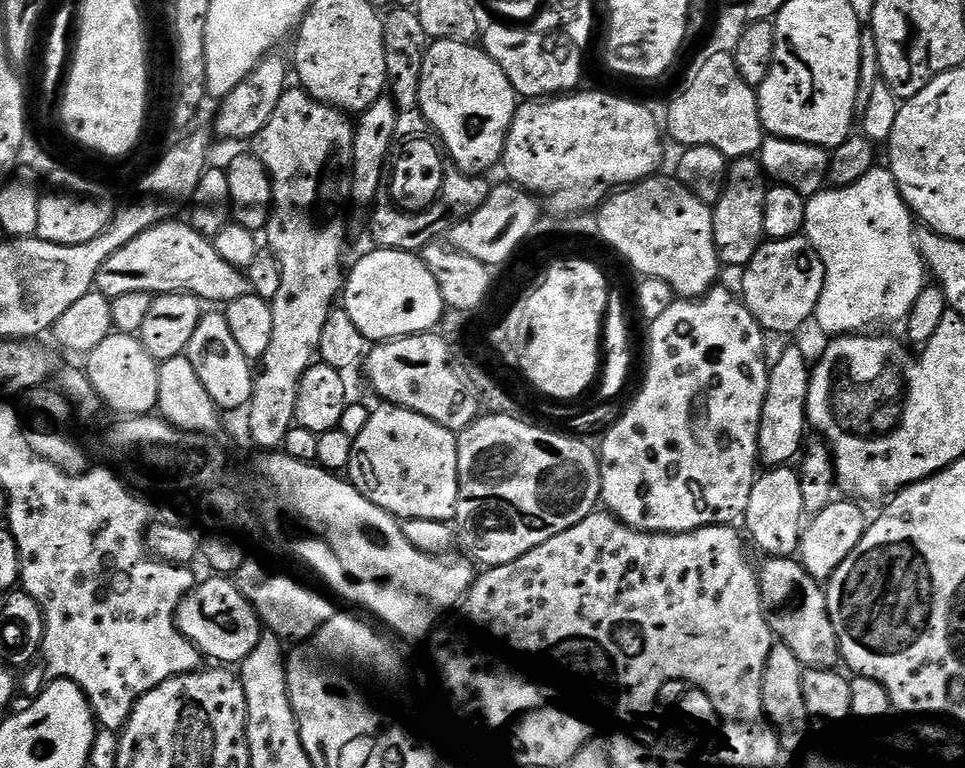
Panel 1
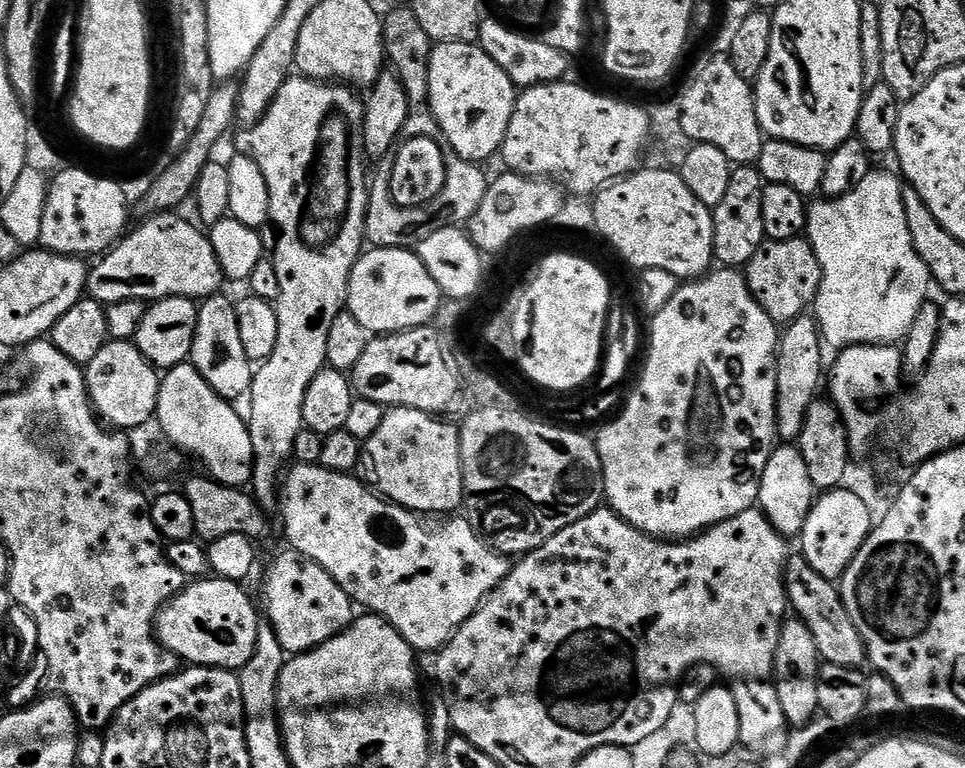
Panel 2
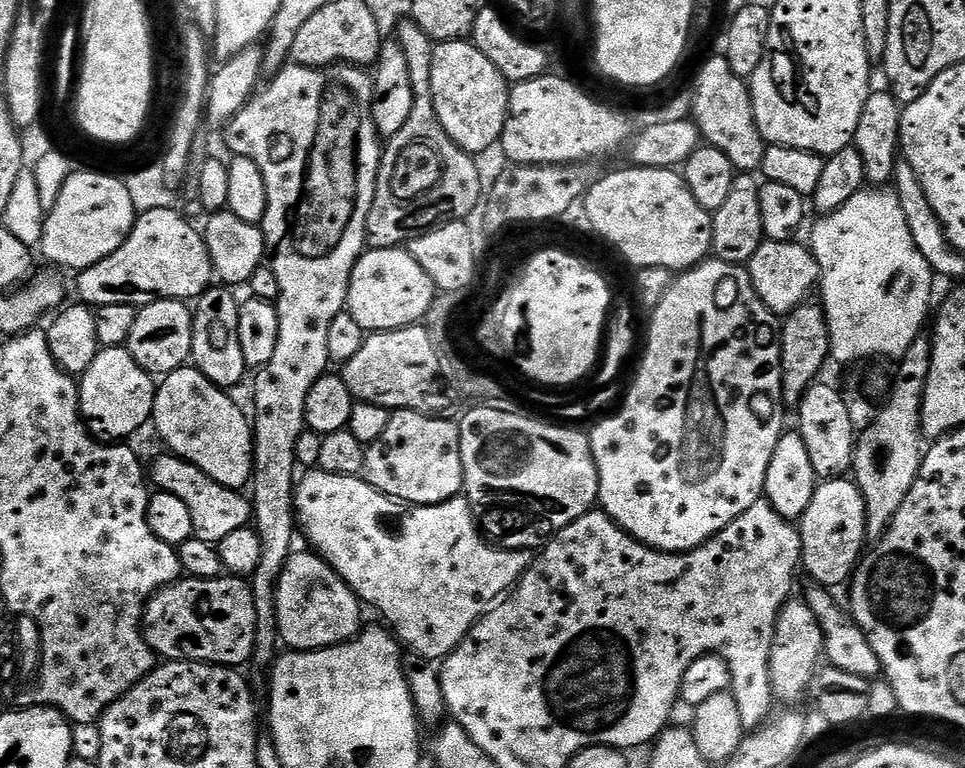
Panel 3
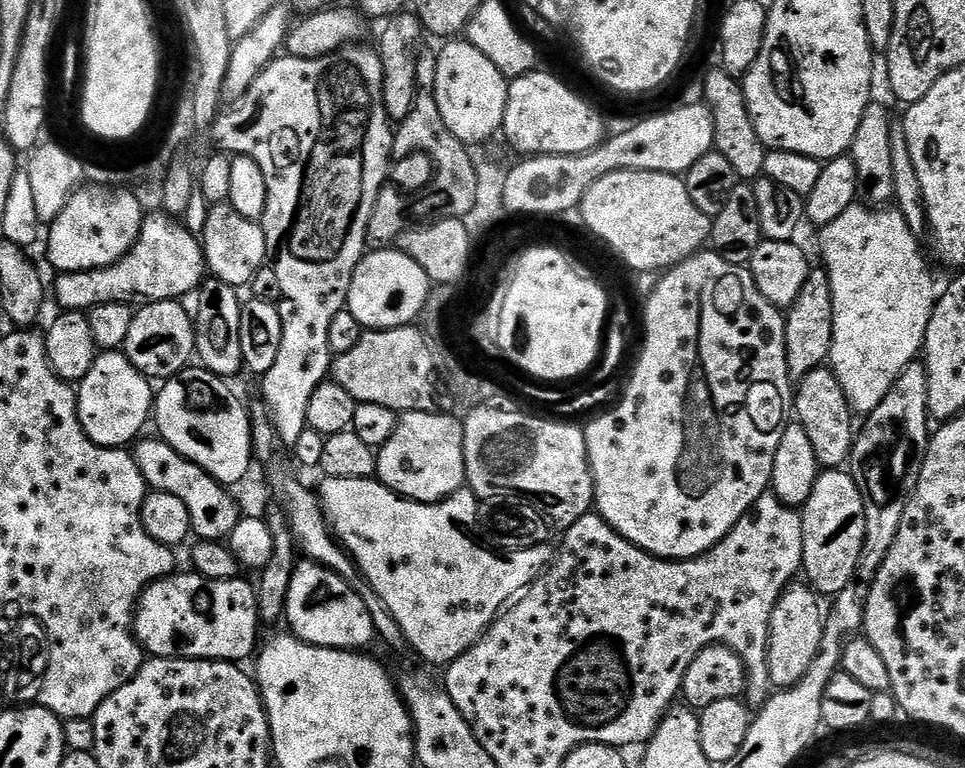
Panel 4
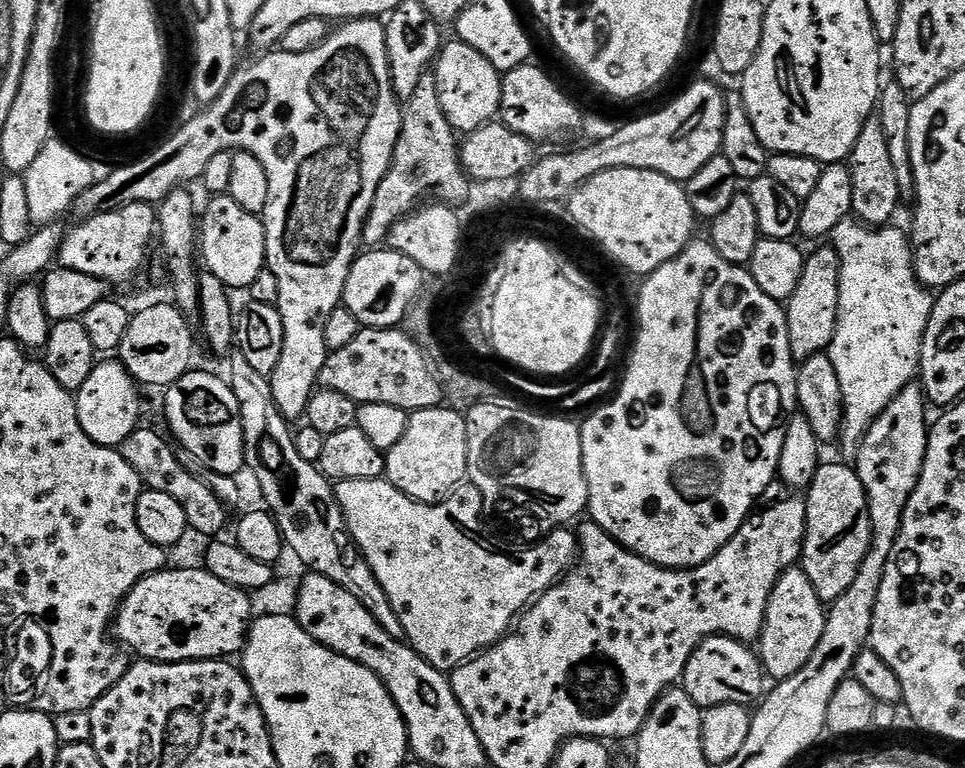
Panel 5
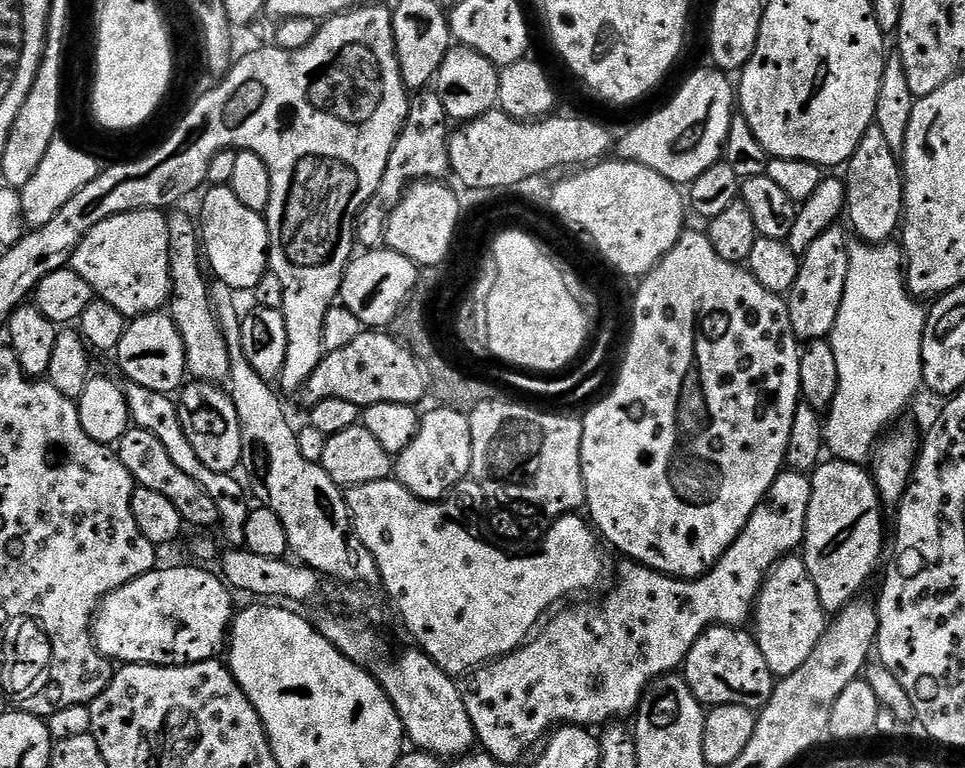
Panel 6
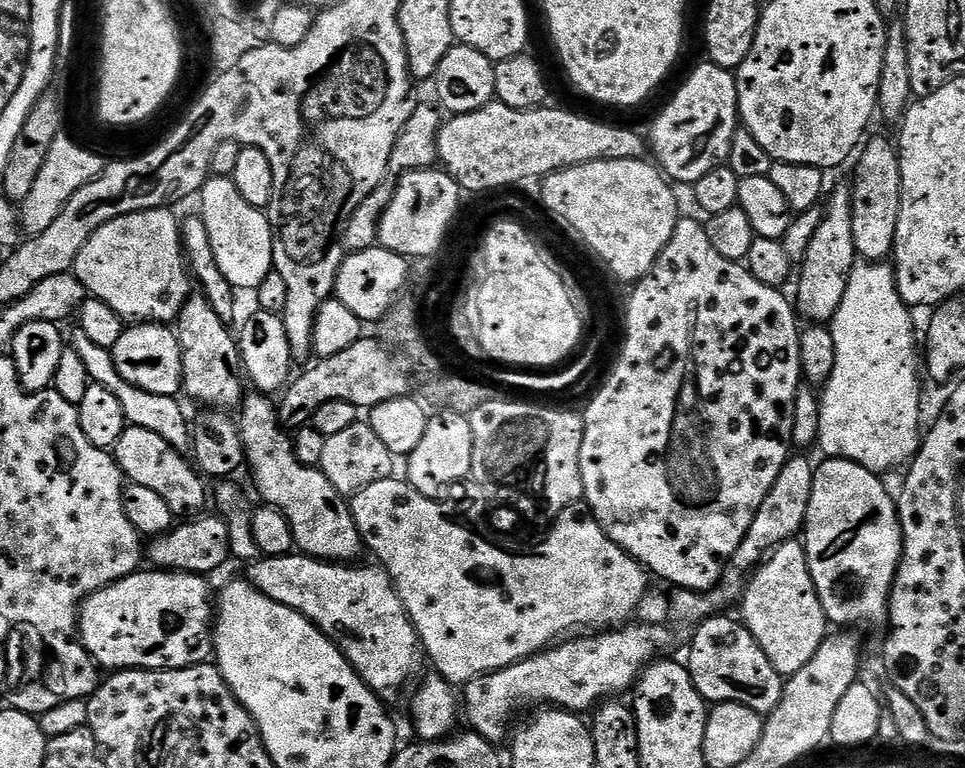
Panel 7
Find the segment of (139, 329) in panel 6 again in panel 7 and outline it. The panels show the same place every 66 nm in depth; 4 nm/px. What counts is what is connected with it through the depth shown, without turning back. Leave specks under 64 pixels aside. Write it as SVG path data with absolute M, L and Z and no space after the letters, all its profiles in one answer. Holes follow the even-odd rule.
M133 323L125 327L122 338L110 349L118 374L139 390L151 394L179 397L184 379L182 378L182 350L175 331L167 324Z

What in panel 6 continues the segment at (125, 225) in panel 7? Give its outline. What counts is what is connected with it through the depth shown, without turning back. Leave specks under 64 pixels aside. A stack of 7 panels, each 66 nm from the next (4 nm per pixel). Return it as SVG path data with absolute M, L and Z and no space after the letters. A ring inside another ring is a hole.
M143 208L137 212L127 212L98 222L86 238L74 250L70 267L92 287L99 299L110 302L114 310L123 316L135 318L149 312L161 311L172 299L172 279L170 278L170 230L168 216L159 208Z

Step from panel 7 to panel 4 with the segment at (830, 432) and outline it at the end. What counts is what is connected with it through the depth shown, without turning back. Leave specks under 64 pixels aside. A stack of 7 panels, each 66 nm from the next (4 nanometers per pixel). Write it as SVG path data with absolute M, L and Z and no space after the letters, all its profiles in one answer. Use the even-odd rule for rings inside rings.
M859 202L851 204L843 214L834 218L830 226L819 229L820 252L824 255L823 267L830 278L834 334L830 367L842 382L846 398L853 413L872 412L890 394L890 386L917 359L920 347L925 347L932 327L938 291L936 280L924 261L917 233L910 230L906 218L892 206L869 206Z

